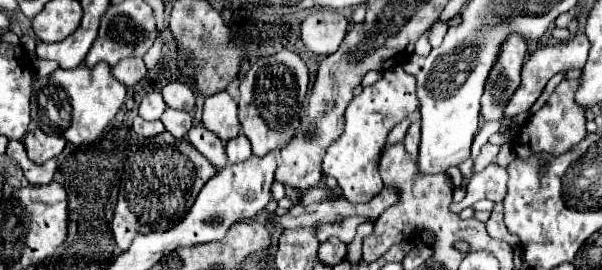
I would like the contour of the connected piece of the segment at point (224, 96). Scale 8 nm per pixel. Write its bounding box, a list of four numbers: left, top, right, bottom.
[203,91,241,141]

